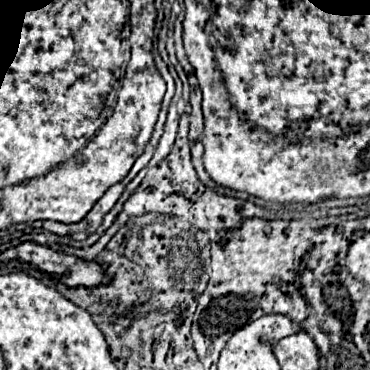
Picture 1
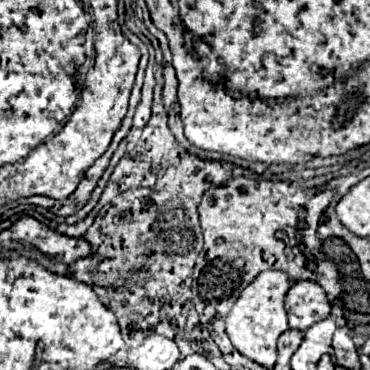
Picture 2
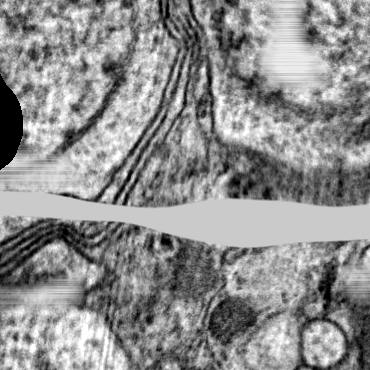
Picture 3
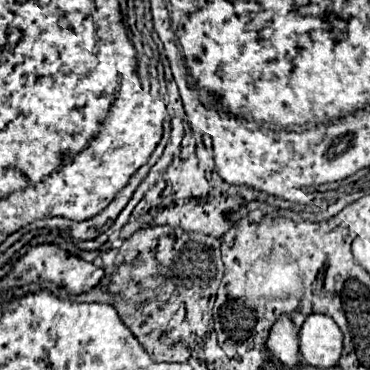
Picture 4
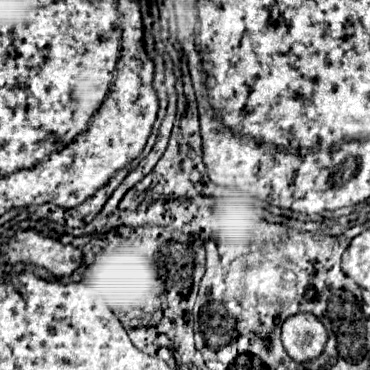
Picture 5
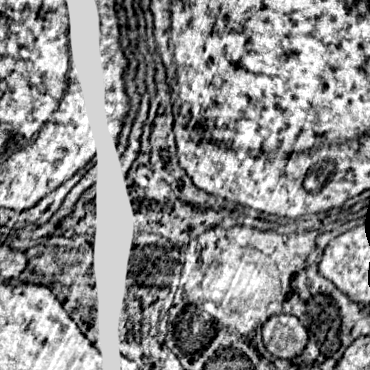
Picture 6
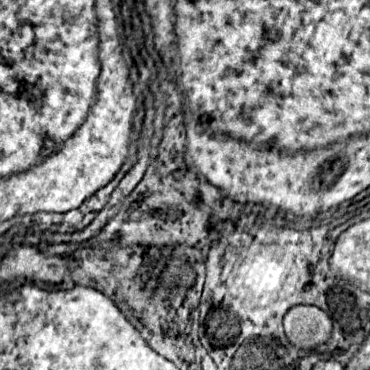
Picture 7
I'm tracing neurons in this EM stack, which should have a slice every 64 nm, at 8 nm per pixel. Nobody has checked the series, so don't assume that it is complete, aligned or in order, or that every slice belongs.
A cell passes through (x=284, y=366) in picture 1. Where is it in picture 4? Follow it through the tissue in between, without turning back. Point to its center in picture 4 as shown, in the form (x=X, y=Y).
(x=321, y=342)

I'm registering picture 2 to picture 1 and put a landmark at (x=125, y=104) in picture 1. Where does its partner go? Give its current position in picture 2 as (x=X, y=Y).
(x=100, y=76)

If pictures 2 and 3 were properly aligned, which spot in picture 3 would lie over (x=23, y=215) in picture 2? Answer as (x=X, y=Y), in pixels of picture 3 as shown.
(x=54, y=236)

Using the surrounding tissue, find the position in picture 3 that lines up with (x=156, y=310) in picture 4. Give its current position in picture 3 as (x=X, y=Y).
(x=147, y=321)

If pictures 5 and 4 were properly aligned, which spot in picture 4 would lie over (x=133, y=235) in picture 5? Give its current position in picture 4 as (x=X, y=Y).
(x=149, y=244)

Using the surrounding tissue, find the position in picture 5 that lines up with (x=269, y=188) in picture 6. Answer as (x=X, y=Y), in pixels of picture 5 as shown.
(x=290, y=188)

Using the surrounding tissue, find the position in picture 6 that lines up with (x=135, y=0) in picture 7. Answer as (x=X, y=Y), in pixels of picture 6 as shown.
(x=134, y=0)

